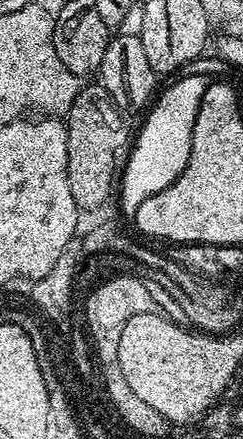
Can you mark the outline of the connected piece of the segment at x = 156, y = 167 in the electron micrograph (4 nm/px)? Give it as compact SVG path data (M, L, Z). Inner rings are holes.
M190 73L175 77L171 81L175 82L157 95L145 115L147 118L142 131L139 134L137 131L133 139L130 158L126 161L126 169L122 171L120 179L120 210L127 216L137 213L140 204L144 204L148 196L156 196L156 192L171 186L188 164L196 116L208 85L208 78L204 75Z

